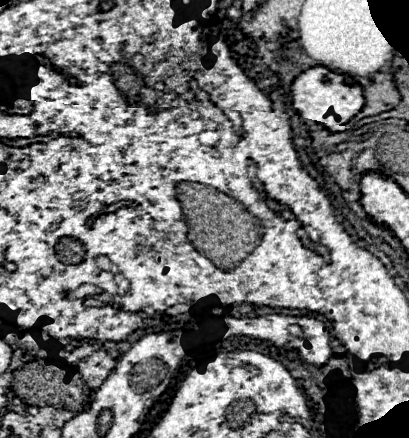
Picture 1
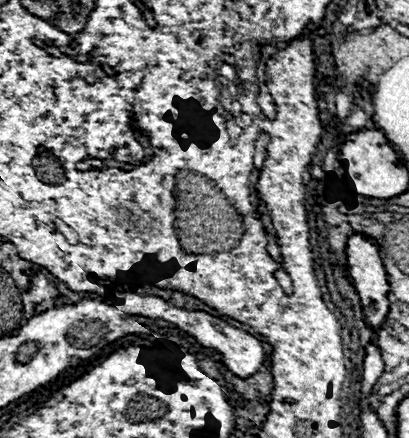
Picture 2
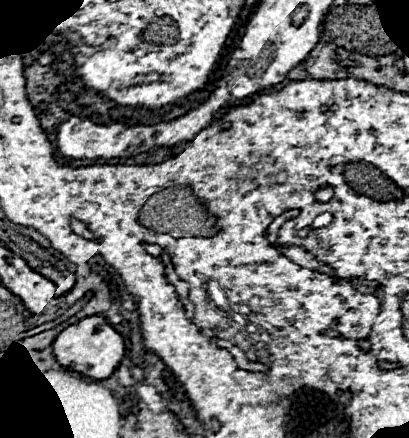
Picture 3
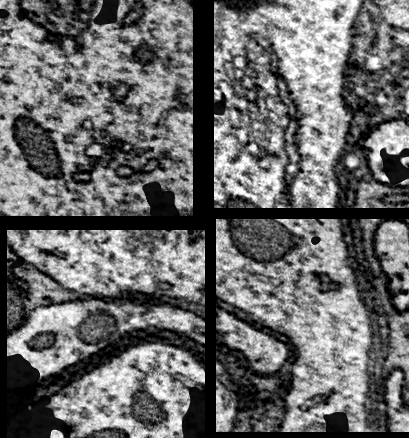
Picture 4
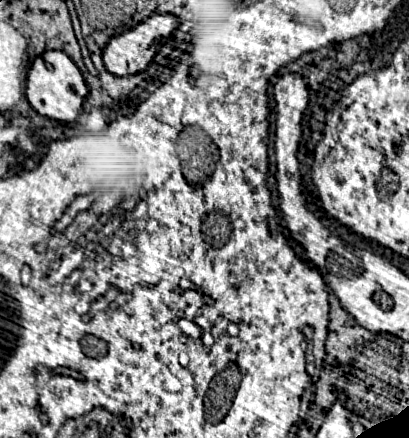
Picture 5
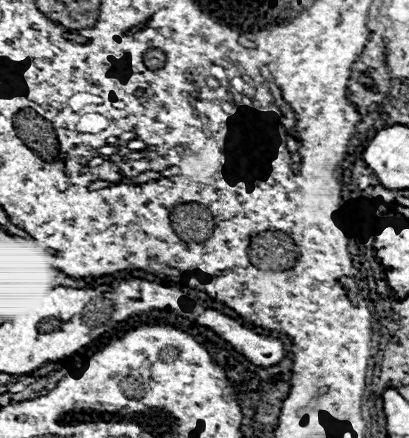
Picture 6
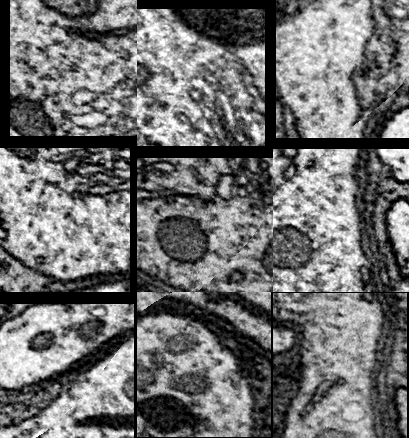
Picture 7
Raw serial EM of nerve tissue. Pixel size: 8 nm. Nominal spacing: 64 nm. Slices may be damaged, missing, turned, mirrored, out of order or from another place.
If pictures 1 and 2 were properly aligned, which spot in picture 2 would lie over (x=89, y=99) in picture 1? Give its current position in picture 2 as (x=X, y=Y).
(x=156, y=45)

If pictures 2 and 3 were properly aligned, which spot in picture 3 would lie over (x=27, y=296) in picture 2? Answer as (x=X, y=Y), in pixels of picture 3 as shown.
(x=331, y=47)

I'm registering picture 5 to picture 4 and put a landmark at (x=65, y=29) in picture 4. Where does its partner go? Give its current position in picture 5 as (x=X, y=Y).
(x=118, y=422)

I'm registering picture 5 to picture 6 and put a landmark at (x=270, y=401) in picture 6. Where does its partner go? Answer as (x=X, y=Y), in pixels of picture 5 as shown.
(x=324, y=57)

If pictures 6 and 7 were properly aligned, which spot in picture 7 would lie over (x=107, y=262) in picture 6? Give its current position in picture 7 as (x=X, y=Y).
(x=92, y=271)

